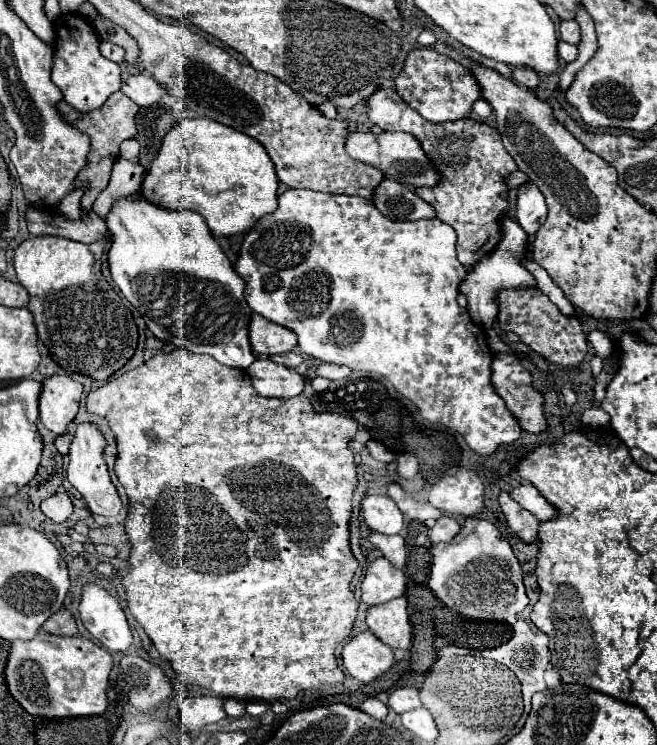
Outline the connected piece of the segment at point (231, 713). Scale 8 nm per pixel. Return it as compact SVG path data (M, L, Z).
M225 699L225 711L227 711L227 717L231 719L237 719L237 717L245 717L245 701L241 699Z

